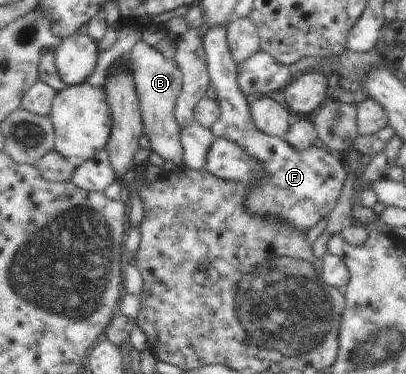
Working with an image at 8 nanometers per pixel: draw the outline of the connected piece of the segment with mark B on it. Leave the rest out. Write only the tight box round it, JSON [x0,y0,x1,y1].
[131,42,188,167]

